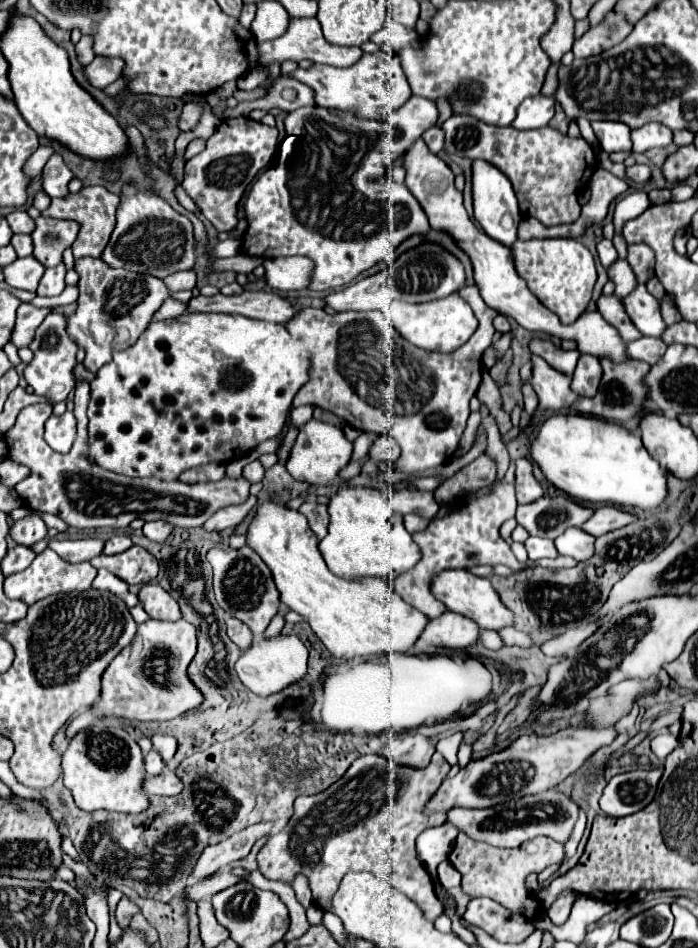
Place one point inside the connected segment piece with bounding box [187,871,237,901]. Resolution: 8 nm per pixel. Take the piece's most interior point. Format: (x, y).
(210, 886)

